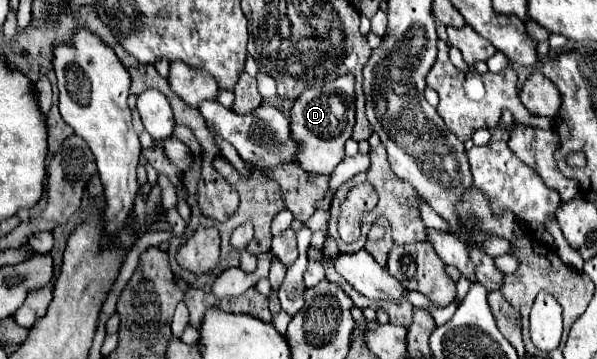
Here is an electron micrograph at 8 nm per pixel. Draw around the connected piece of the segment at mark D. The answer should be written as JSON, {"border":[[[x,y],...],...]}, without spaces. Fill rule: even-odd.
{"border":[[[345,73],[323,87],[305,89],[291,111],[291,131],[299,141],[301,149],[297,153],[299,165],[309,173],[331,175],[333,169],[345,157],[345,141],[351,137],[355,125],[355,77]]]}

